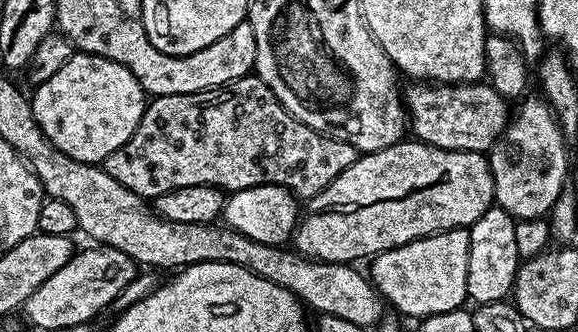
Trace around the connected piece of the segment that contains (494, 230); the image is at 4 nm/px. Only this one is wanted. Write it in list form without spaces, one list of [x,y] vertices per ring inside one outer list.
[[[491,207],[479,215],[469,231],[469,258],[467,259],[468,300],[477,305],[486,305],[506,300],[512,294],[517,278],[517,267],[522,260],[515,248],[515,227],[517,221],[507,210]]]

